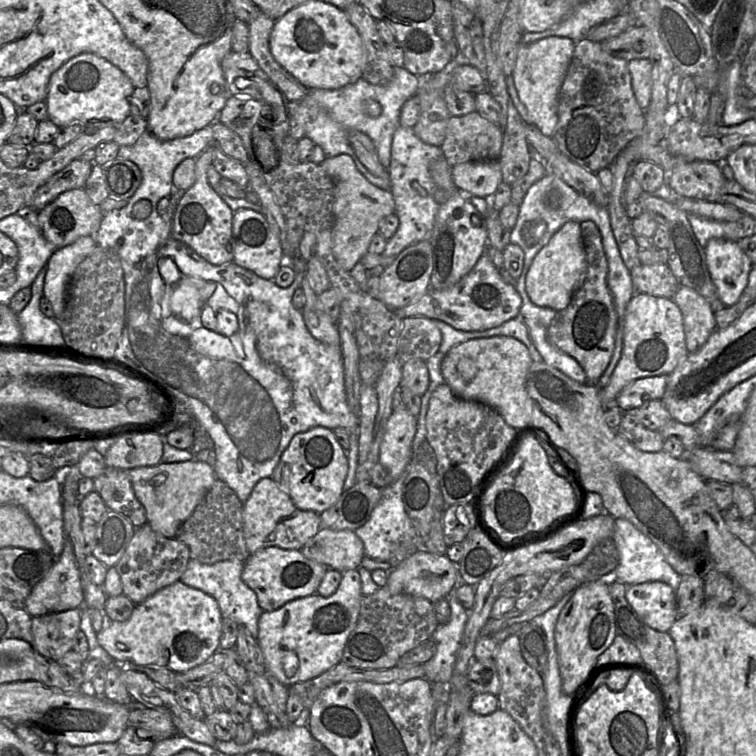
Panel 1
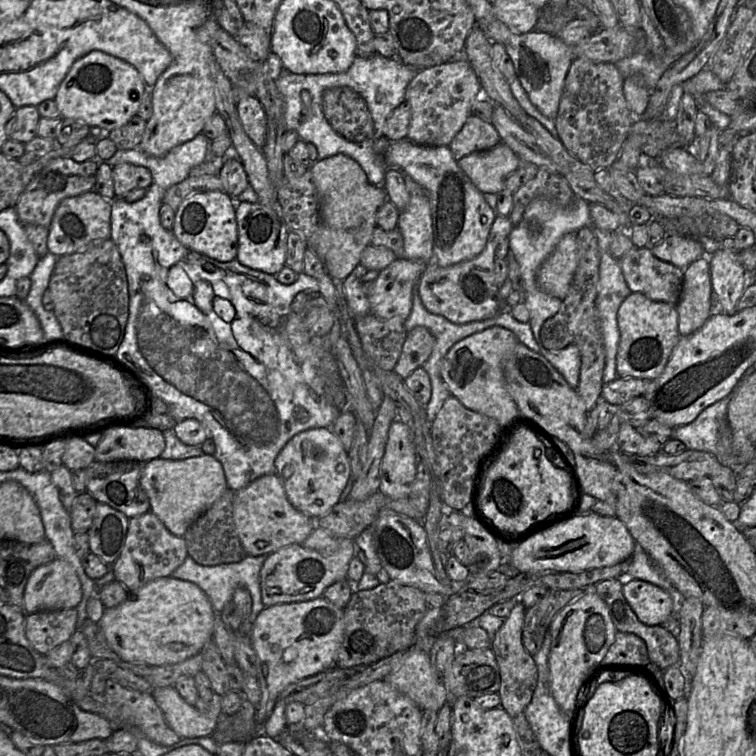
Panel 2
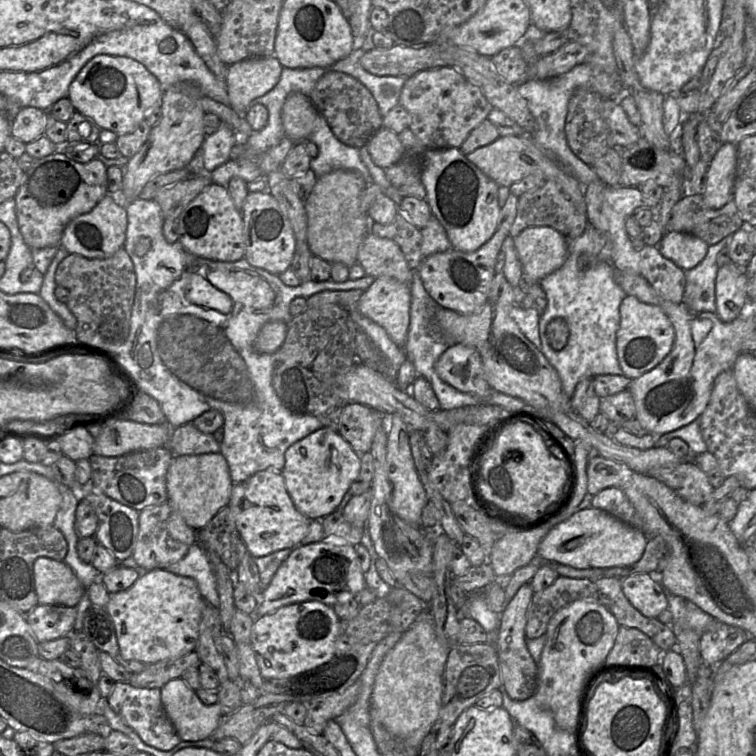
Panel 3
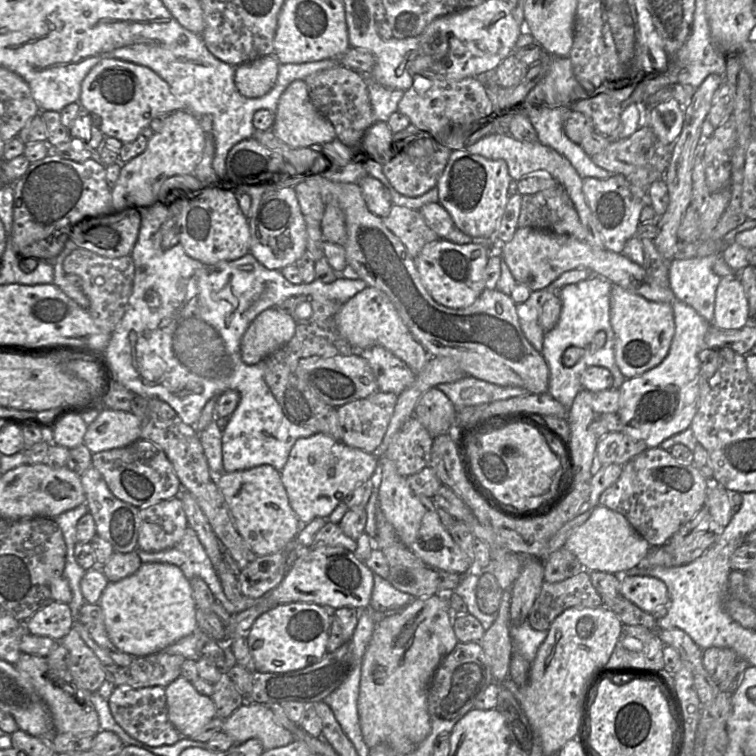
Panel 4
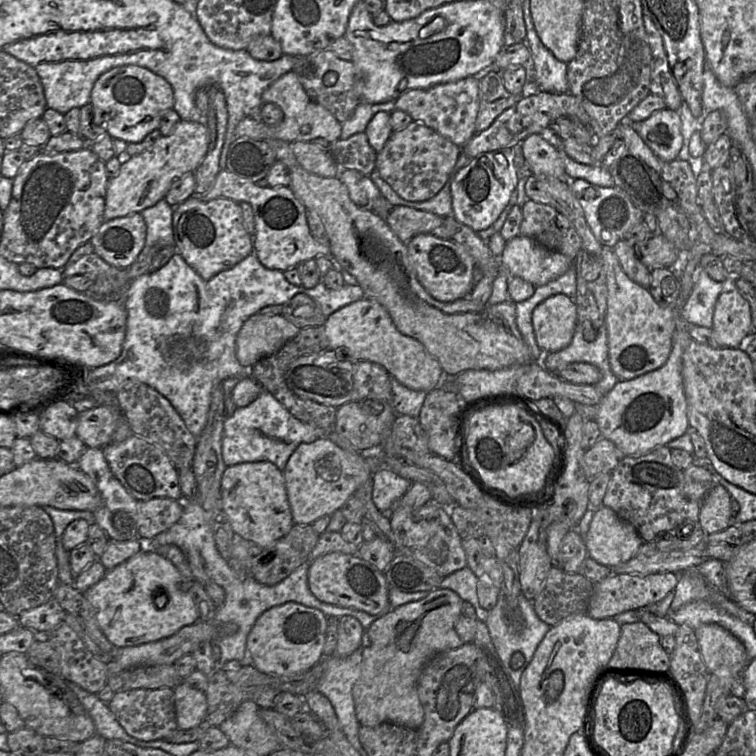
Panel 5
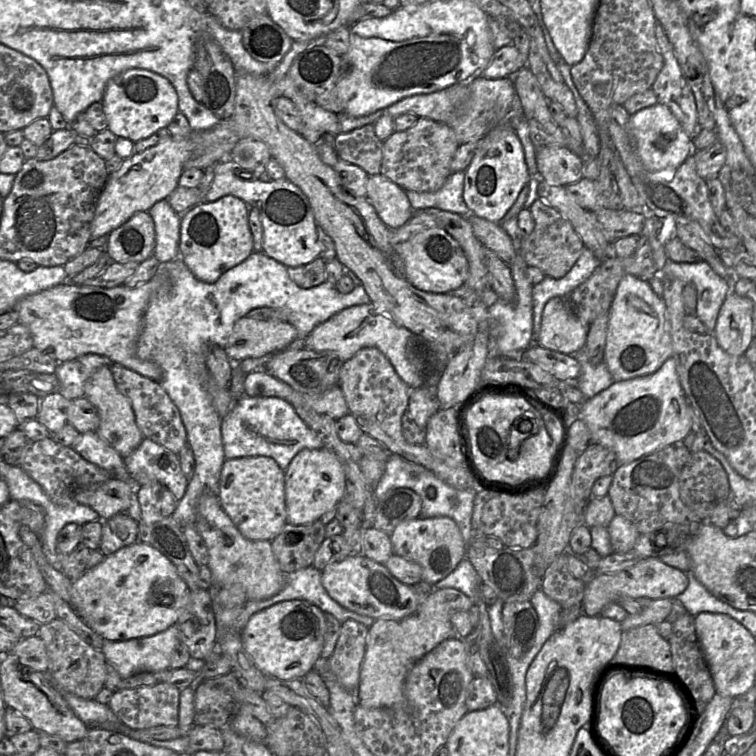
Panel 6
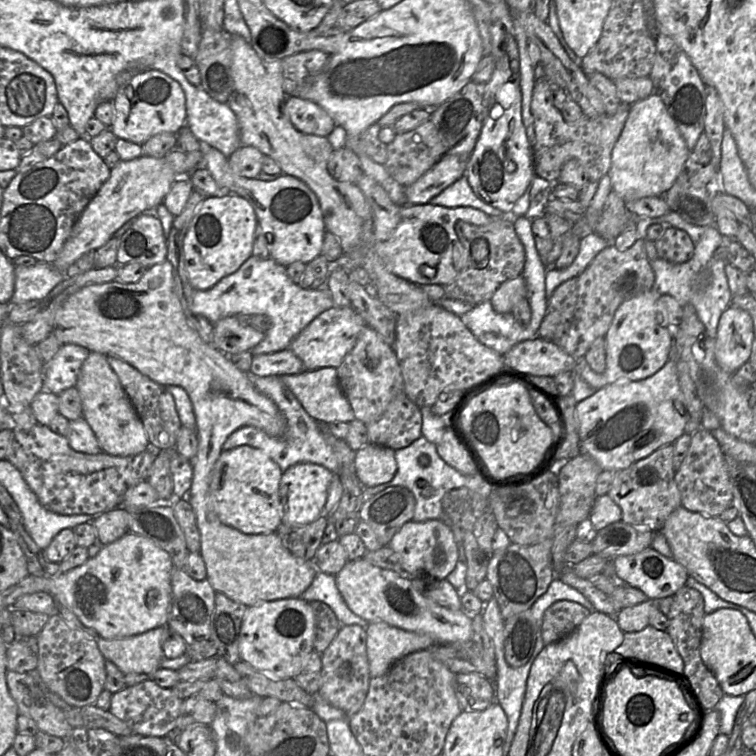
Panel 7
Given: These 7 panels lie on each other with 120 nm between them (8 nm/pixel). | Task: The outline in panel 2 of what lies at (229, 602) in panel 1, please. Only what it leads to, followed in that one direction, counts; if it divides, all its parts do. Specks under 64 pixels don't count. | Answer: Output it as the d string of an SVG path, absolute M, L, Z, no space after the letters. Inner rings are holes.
M246 555L246 557L240 562L214 566L199 565L191 557L187 556L184 562L176 568L170 576L175 579L189 581L196 584L206 594L216 614L219 614L223 610L224 606L229 601L232 601L233 593L236 588L245 587L251 596L251 612L249 615L249 621L253 624L258 614L265 607L261 601L259 574L266 556L267 555Z

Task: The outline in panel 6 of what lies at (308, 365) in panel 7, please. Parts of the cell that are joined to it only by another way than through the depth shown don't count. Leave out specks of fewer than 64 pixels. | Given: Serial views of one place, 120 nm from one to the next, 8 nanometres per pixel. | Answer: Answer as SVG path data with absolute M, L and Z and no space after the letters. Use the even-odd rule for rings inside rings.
M372 302L345 308L319 324L305 339L303 349L330 352L344 363L366 347L379 349L391 362L399 377L411 389L424 385L425 367L420 350L426 347L426 344L408 329L397 325Z

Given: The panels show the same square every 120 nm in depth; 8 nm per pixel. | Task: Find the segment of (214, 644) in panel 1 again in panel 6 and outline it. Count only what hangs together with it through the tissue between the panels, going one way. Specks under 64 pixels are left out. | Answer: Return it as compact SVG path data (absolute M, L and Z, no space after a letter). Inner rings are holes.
M137 540L135 543L125 546L118 551L105 556L105 559L94 568L87 569L78 579L73 582L71 592L71 606L76 610L79 616L99 634L104 640L125 641L134 638L141 638L155 635L174 625L190 600L190 589L184 579L178 573L176 566L156 548Z

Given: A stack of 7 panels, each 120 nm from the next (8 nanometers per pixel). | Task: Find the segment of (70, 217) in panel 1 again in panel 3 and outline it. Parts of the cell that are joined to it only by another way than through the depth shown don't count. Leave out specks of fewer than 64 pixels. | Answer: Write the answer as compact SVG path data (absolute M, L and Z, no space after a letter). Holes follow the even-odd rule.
M111 194L105 195L88 213L72 219L65 227L60 245L69 254L78 254L89 259L110 258L123 248L127 230L125 203Z

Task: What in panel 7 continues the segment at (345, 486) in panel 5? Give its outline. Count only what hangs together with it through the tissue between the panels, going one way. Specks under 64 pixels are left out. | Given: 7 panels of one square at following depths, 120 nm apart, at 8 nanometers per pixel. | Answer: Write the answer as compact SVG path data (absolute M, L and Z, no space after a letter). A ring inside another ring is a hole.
M298 463L282 473L279 496L282 498L282 524L308 524L323 514L334 473L322 465Z

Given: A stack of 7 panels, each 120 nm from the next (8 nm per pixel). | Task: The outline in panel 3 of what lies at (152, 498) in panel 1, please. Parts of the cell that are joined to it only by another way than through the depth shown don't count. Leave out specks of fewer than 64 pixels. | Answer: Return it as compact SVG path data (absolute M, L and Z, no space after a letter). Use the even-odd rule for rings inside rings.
M220 453L174 456L166 473L168 501L194 530L204 527L229 502L232 481Z

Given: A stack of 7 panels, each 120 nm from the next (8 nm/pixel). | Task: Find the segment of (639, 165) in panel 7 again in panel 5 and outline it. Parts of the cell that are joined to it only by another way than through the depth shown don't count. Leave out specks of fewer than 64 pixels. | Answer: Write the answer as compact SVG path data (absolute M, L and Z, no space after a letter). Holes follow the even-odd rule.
M664 108L643 121L630 123L643 142L662 161L674 161L685 156L679 112Z

